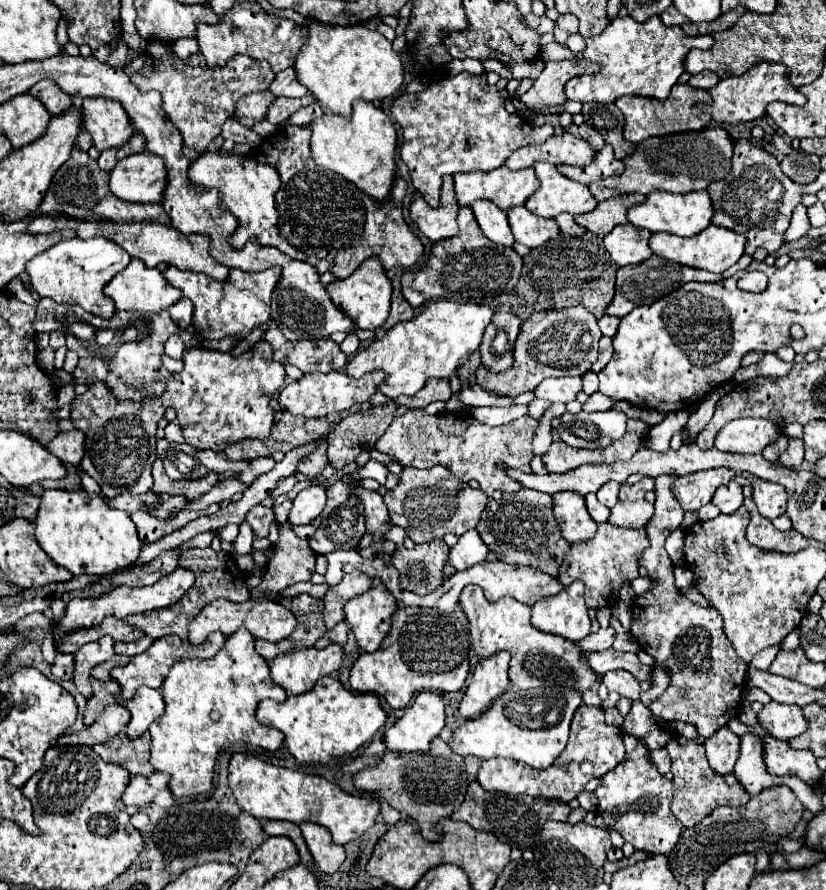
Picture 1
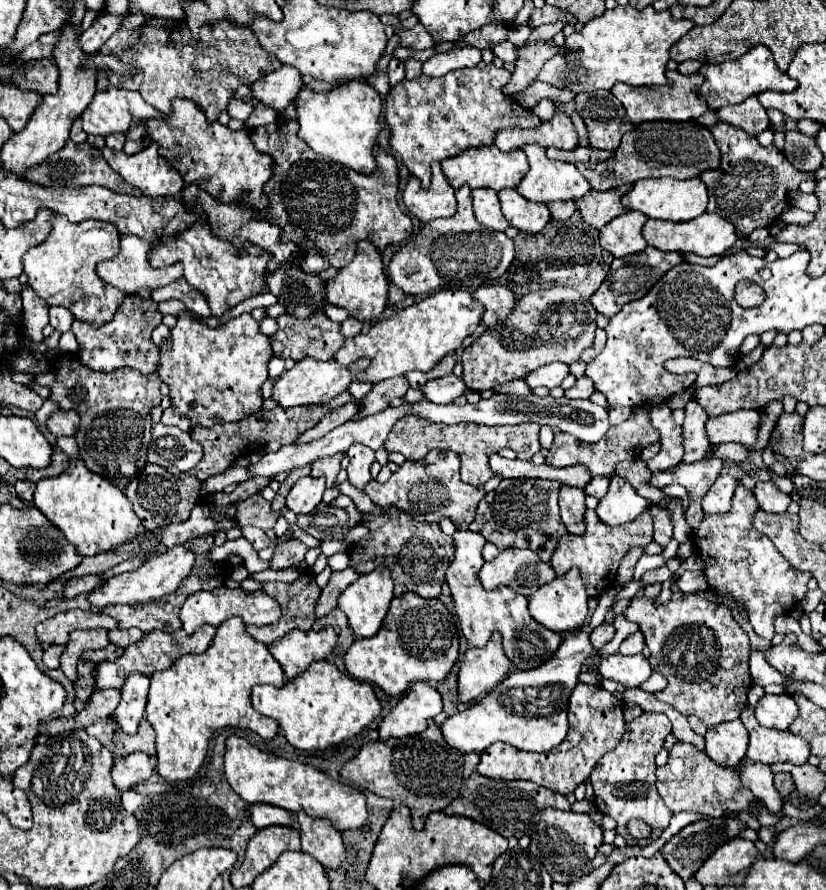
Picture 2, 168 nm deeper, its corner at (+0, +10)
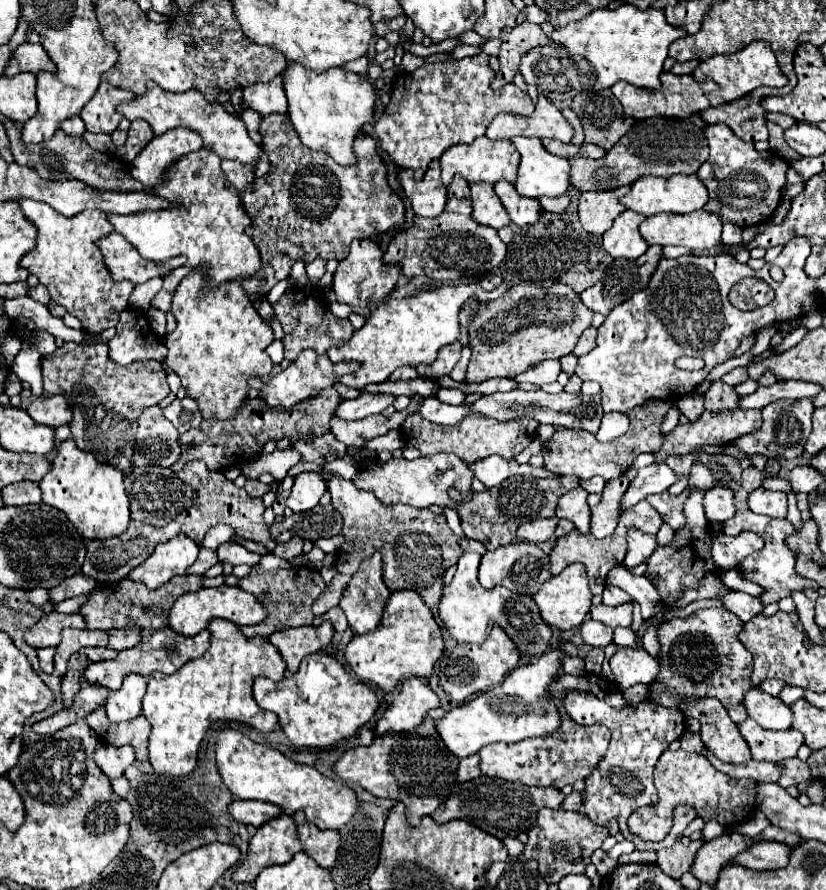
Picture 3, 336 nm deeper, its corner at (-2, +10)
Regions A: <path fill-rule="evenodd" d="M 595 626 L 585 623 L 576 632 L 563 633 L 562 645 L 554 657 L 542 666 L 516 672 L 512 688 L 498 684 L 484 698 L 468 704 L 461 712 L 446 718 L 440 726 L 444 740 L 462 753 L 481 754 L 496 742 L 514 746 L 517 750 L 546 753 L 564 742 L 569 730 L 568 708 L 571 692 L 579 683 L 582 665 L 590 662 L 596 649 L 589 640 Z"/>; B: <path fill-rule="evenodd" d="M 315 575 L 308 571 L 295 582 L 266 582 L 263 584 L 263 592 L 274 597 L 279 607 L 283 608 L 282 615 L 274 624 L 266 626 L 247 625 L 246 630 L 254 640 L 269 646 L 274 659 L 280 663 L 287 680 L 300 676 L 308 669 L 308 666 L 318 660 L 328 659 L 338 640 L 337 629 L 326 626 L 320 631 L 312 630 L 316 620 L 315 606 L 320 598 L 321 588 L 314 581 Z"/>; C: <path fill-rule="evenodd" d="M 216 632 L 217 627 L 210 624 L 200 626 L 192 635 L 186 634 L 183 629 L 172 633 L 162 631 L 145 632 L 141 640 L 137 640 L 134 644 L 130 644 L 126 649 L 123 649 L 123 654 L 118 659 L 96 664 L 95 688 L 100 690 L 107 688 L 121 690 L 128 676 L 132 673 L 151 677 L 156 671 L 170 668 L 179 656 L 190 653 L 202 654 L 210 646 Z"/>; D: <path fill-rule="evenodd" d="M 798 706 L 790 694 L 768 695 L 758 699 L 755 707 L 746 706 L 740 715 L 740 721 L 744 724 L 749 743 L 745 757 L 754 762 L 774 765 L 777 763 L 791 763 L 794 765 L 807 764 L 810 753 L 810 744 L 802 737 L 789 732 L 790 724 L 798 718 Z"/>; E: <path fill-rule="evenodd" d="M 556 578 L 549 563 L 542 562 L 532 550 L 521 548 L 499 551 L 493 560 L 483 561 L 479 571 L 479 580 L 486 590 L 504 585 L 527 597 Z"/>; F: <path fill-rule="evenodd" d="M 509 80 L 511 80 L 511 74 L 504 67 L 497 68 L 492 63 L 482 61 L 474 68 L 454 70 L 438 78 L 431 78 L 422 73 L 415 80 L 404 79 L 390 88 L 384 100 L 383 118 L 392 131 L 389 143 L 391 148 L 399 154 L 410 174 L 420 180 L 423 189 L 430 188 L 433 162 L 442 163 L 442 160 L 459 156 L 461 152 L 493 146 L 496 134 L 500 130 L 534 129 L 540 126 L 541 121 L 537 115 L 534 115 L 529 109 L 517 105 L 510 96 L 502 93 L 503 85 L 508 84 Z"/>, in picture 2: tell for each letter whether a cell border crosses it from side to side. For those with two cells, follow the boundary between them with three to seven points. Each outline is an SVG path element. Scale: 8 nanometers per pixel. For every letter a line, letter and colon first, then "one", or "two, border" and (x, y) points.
A: one
B: two, border (311, 629), (291, 629), (269, 646)
C: one
D: two, border (754, 707), (754, 716), (762, 725), (788, 730)
E: one
F: one

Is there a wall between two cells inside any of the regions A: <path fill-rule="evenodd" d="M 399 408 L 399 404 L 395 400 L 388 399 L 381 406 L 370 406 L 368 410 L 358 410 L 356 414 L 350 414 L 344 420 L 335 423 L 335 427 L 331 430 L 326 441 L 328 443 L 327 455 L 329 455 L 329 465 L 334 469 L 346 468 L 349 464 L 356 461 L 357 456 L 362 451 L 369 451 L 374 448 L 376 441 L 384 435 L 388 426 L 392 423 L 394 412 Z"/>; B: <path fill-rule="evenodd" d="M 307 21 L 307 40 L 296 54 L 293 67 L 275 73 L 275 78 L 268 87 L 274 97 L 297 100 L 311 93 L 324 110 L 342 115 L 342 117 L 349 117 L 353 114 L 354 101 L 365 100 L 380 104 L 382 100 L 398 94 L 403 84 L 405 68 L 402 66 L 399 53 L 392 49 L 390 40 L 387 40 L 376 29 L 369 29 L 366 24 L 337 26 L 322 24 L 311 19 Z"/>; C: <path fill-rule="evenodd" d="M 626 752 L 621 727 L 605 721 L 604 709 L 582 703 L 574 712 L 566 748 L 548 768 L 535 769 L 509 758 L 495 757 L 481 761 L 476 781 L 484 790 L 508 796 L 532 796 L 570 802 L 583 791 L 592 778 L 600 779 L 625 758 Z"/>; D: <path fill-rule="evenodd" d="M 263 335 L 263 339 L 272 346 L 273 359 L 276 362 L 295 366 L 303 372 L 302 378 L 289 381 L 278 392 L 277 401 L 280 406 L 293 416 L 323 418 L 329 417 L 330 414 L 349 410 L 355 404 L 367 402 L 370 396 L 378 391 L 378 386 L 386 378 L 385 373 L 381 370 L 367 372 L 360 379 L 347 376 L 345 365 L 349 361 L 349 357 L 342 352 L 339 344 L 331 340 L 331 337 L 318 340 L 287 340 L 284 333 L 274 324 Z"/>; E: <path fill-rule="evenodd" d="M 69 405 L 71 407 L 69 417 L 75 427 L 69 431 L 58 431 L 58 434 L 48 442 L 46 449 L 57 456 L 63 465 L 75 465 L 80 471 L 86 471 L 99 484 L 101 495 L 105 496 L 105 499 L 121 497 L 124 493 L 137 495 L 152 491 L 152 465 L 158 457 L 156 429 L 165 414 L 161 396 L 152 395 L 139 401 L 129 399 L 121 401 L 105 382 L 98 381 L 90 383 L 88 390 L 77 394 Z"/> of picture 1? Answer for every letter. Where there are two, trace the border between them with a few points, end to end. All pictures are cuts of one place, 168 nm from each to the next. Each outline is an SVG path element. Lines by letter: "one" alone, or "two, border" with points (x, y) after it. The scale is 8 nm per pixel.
A: one
B: two, border (293, 67), (296, 78), (309, 92)
C: one
D: two, border (344, 369), (333, 369), (326, 372), (314, 371), (303, 374)
E: two, border (74, 427), (84, 434), (83, 453), (78, 466)

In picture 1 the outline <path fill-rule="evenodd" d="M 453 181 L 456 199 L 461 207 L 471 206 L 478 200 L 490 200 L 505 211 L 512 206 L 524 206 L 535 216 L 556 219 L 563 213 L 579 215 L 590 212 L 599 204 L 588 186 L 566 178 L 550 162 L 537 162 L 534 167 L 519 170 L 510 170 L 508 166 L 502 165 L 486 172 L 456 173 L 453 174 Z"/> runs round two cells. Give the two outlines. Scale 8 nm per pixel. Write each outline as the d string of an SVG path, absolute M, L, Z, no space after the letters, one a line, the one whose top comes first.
M541 161L533 169L539 186L523 206L535 216L556 219L563 213L579 215L599 204L588 186L563 176L555 164Z
M505 165L497 166L494 170L486 172L456 173L453 174L453 181L456 199L461 207L471 206L474 201L478 200L490 200L498 208L505 211L508 211L512 206L523 206L526 204L526 199L530 198L539 186L533 167L510 170Z

